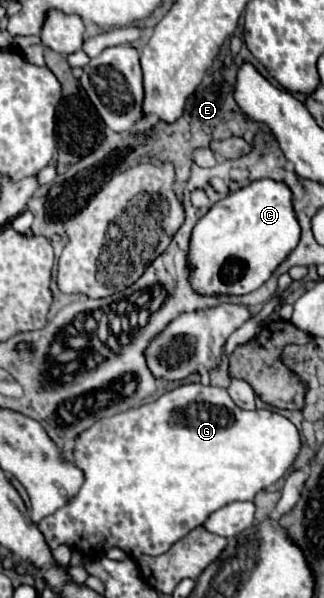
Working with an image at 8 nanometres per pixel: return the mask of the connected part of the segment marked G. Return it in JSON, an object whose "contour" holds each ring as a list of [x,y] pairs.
{"contour":[[[187,383],[187,385],[181,385],[165,395],[161,395],[159,399],[151,401],[151,403],[145,403],[141,407],[135,407],[135,409],[129,409],[129,411],[123,411],[115,417],[109,417],[109,419],[99,419],[93,427],[89,427],[87,431],[83,431],[77,439],[75,439],[75,451],[73,451],[73,457],[75,457],[75,463],[79,469],[83,469],[85,473],[85,483],[83,487],[79,489],[77,497],[63,509],[59,509],[55,515],[49,515],[45,517],[41,523],[39,523],[39,529],[41,533],[47,537],[47,545],[49,549],[57,549],[61,543],[69,545],[71,549],[77,549],[81,551],[83,555],[87,557],[101,557],[105,555],[105,551],[109,549],[111,545],[111,539],[113,539],[113,547],[119,547],[123,549],[131,559],[139,559],[141,555],[161,555],[165,553],[175,541],[179,541],[181,537],[185,537],[191,529],[195,529],[197,525],[201,525],[211,513],[215,513],[217,509],[233,503],[233,501],[253,501],[253,497],[271,487],[275,481],[279,481],[287,471],[289,467],[295,463],[297,455],[301,451],[301,435],[299,435],[299,429],[287,419],[283,417],[281,413],[275,413],[275,411],[269,411],[269,409],[253,409],[253,411],[245,411],[241,407],[237,407],[227,389],[221,389],[221,387],[205,387],[201,383]]]}

